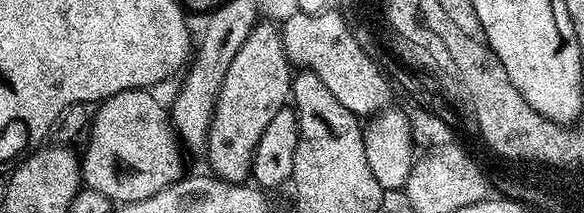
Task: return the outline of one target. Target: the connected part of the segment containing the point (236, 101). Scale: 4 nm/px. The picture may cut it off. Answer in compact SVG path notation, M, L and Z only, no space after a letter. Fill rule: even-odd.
M261 20L250 31L246 43L238 47L238 55L226 67L222 87L216 96L212 122L208 128L208 165L213 174L222 181L244 183L249 180L254 151L262 131L278 110L289 104L292 91L293 66L288 60L280 29Z

